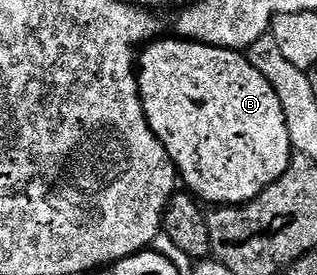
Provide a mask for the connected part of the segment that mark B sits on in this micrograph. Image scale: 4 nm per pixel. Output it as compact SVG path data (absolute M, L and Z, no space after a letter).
M156 39L142 50L141 64L137 69L139 91L143 99L143 113L147 117L148 127L155 132L159 142L164 145L172 161L175 162L175 167L182 184L184 181L188 185L184 186L200 202L212 201L212 206L215 207L247 204L248 201L253 200L257 195L261 195L261 191L265 191L268 185L279 181L281 175L285 175L285 171L291 166L293 148L287 133L286 117L282 112L281 105L274 91L262 74L250 65L242 52L233 49L220 49L217 45L202 45L200 41L185 41L182 39L174 39L175 41L163 40Z

